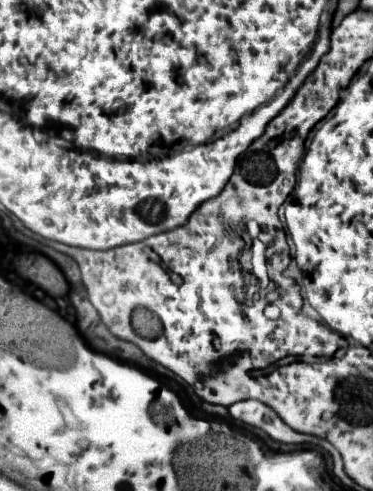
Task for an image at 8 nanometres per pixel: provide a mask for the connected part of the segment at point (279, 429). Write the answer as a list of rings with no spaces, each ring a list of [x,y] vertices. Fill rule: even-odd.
[[[238,401],[232,407],[228,407],[228,411],[232,413],[234,419],[240,419],[252,427],[262,429],[264,433],[268,433],[274,441],[282,441],[282,443],[314,443],[316,437],[292,431],[278,415],[274,409],[266,407],[262,401]]]

